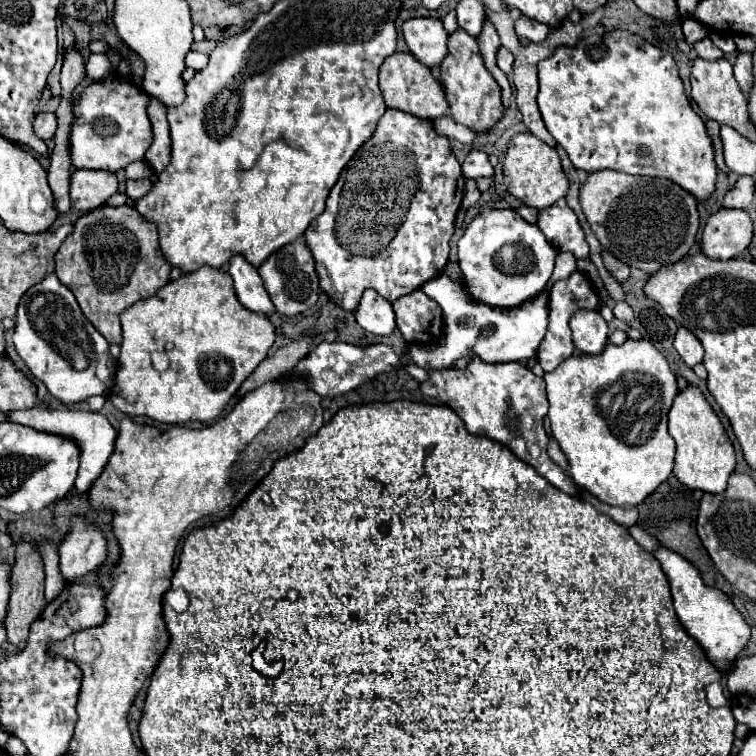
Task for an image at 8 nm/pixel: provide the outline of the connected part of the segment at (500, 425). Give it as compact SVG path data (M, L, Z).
M472 360L466 370L434 370L430 380L420 384L420 390L432 398L448 404L466 424L470 434L486 436L502 446L508 446L520 460L530 464L540 476L550 484L564 490L566 494L580 496L580 488L568 478L568 474L550 460L546 454L548 434L544 430L544 416L548 414L546 386L544 378L536 376L530 368L520 362L506 364L486 364L482 360Z

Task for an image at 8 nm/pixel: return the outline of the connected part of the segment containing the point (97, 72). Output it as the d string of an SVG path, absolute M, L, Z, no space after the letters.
M90 54L86 62L86 76L94 82L102 82L104 78L110 76L110 62L106 54Z

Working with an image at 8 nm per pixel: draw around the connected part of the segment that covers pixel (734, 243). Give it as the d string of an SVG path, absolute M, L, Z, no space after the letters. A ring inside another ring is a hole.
M720 208L704 226L698 252L712 260L740 256L752 240L752 220L744 210Z

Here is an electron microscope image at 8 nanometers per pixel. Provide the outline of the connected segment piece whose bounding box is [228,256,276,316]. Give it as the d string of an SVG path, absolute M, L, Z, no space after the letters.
M234 256L228 266L228 272L234 280L236 296L244 308L264 316L270 316L276 312L268 292L264 290L262 278L254 266L250 266L242 256Z

